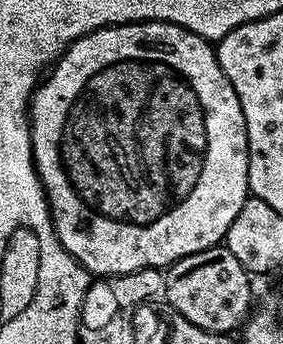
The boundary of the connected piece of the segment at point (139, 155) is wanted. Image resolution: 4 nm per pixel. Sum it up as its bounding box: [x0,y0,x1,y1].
[30,20,250,277]

